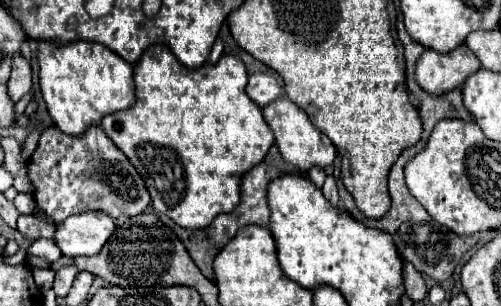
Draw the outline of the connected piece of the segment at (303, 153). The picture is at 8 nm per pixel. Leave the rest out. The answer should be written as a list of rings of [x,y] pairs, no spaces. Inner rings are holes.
[[[282,96],[280,100],[274,100],[272,104],[268,104],[268,108],[262,108],[262,116],[266,124],[272,128],[276,136],[276,146],[288,164],[298,166],[300,170],[310,170],[314,164],[326,168],[328,164],[334,162],[336,148],[330,142],[330,138],[320,130],[316,130],[314,124],[308,120],[308,116],[286,96]]]

